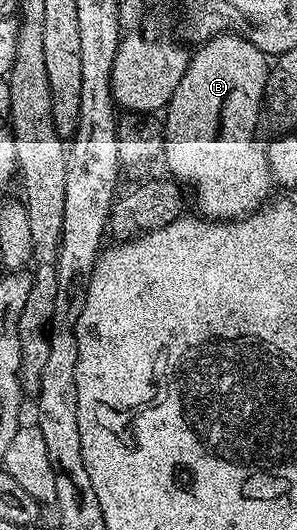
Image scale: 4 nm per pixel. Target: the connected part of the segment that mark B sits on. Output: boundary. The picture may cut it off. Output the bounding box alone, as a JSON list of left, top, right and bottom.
[164,33,276,221]

